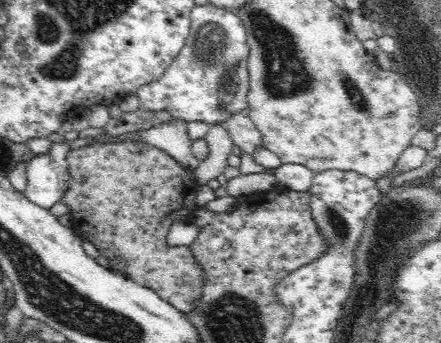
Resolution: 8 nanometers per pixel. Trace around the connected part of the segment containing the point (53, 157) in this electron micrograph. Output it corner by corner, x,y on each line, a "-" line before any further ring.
72,142
54,143
48,154
37,155
28,164
28,188
23,192
28,200
42,208
50,210
61,202
71,185
71,167
69,158
74,151

